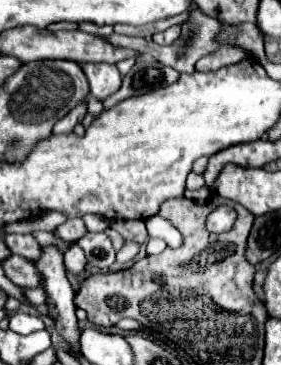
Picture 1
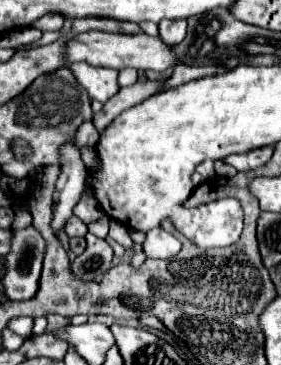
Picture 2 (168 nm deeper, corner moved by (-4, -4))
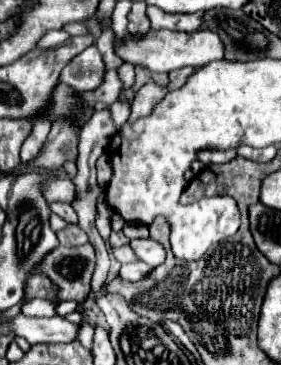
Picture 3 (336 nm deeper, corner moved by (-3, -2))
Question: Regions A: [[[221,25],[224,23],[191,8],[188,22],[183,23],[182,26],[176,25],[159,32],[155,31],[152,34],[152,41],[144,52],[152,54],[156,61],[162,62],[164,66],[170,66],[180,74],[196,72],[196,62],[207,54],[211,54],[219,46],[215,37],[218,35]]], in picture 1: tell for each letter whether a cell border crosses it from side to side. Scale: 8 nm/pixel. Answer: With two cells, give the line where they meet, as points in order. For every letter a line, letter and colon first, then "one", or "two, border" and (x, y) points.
A: two, border (182, 26), (177, 39), (169, 45), (159, 45), (151, 41)

